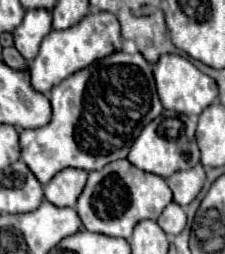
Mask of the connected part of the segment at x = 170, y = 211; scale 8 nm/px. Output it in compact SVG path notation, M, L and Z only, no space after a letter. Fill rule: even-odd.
M171 202L171 204L163 210L163 214L159 216L159 220L157 220L157 224L163 228L163 232L165 232L167 236L177 236L177 234L185 228L185 222L187 222L185 212L183 212L183 208L181 208L179 204L175 204L175 202Z

